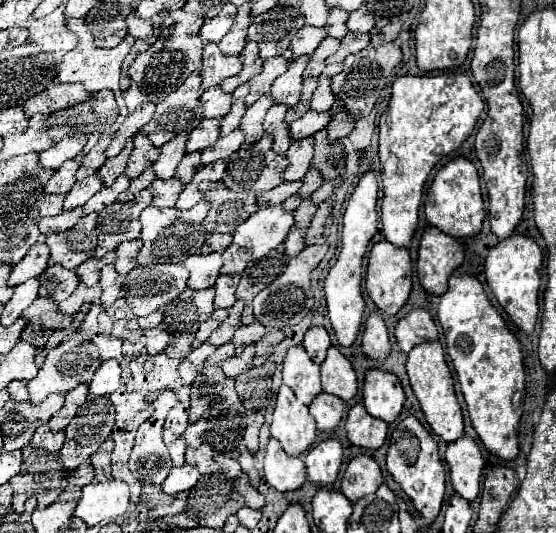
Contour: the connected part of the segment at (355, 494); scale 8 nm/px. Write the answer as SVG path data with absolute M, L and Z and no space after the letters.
M359 454L351 458L347 464L347 470L341 478L341 492L351 502L357 502L361 496L375 492L381 482L383 482L383 474L379 464L371 456Z

